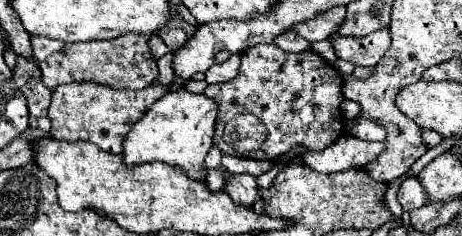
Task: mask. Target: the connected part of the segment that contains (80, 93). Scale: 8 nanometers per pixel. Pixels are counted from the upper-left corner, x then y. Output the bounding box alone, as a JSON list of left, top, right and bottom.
[49,82,167,154]

